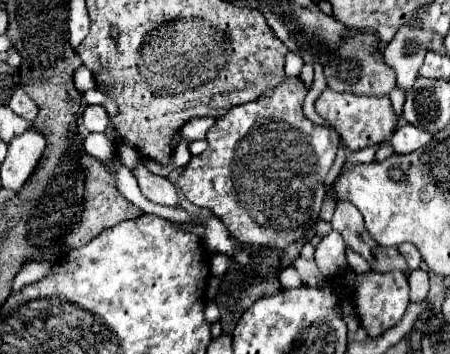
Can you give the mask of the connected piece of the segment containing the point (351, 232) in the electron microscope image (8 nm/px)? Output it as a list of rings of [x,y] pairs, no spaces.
[[[336,202],[336,212],[332,218],[332,228],[338,230],[354,252],[358,252],[374,272],[392,272],[400,270],[408,276],[406,262],[398,254],[396,248],[382,248],[364,228],[362,214],[358,208],[346,202]]]

